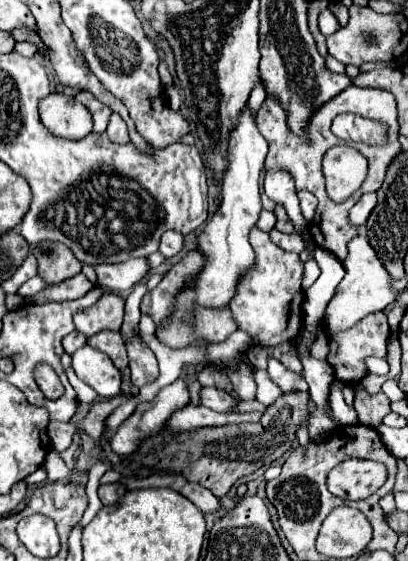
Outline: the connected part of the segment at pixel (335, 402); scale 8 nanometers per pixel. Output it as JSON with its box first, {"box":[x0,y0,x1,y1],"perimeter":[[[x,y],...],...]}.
{"box":[329,386,359,424],"perimeter":[[[331,386],[331,394],[329,394],[329,406],[331,406],[333,416],[339,420],[339,424],[359,424],[357,412],[345,404],[341,390],[337,390],[333,386]]]}

